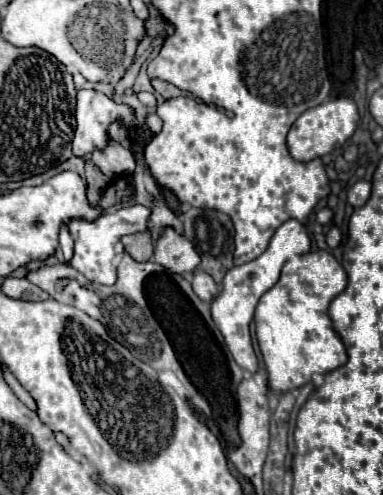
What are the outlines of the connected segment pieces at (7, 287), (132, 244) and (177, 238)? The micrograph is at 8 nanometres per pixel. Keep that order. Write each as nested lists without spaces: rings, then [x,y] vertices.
[[[5,278],[3,292],[5,292],[5,296],[9,296],[13,300],[27,300],[27,302],[37,302],[37,300],[49,298],[49,294],[45,294],[45,290],[31,284],[27,278]]]
[[[149,232],[123,236],[121,244],[125,246],[125,252],[137,262],[147,262],[153,258],[153,240],[151,240]]]
[[[167,228],[159,238],[159,242],[155,244],[153,260],[165,266],[171,274],[181,276],[195,272],[201,262],[199,254],[193,250],[193,244],[185,236],[177,234],[173,228]]]

